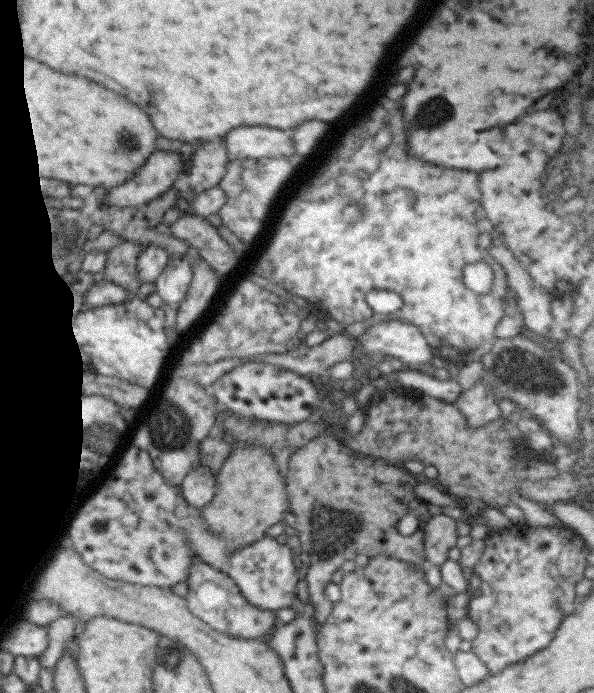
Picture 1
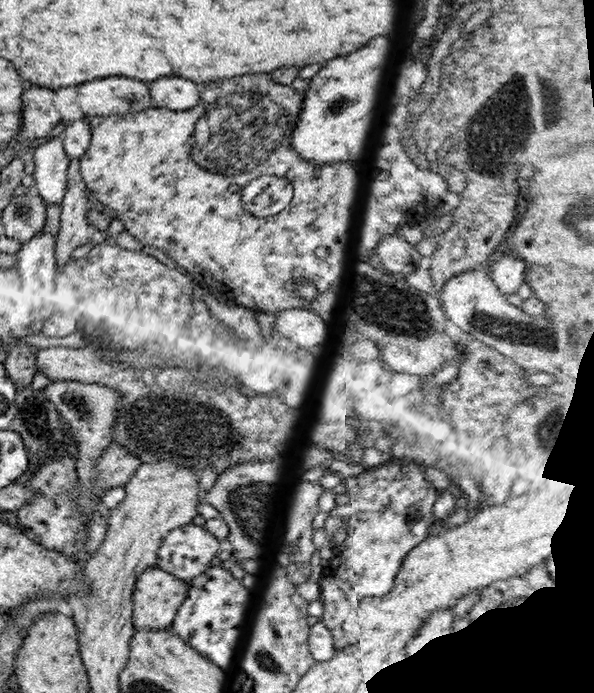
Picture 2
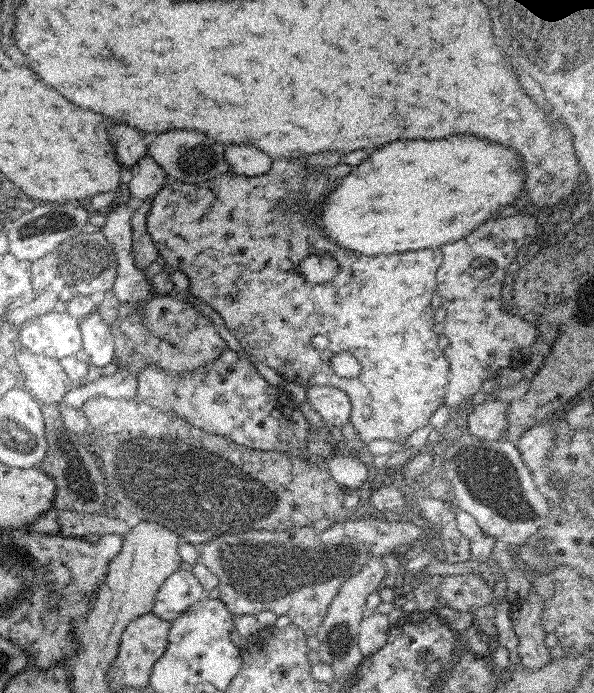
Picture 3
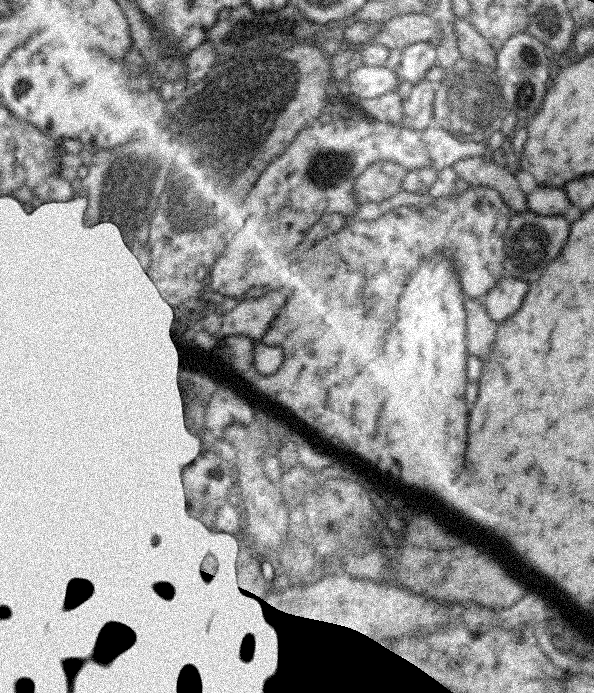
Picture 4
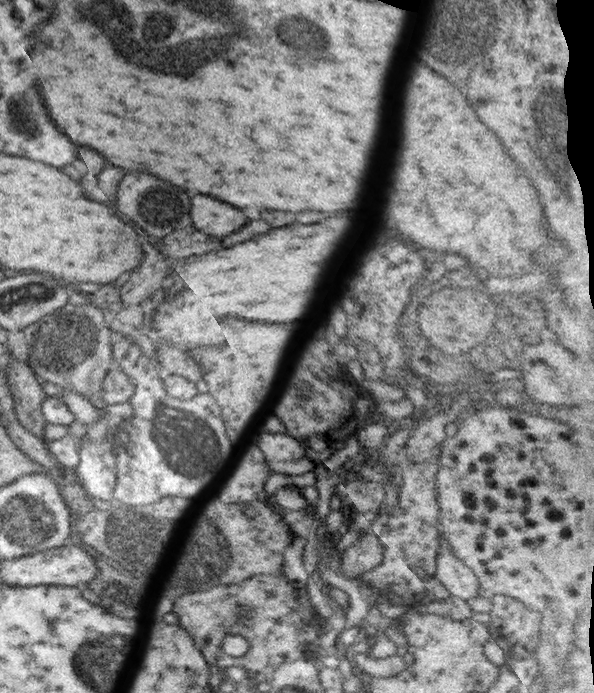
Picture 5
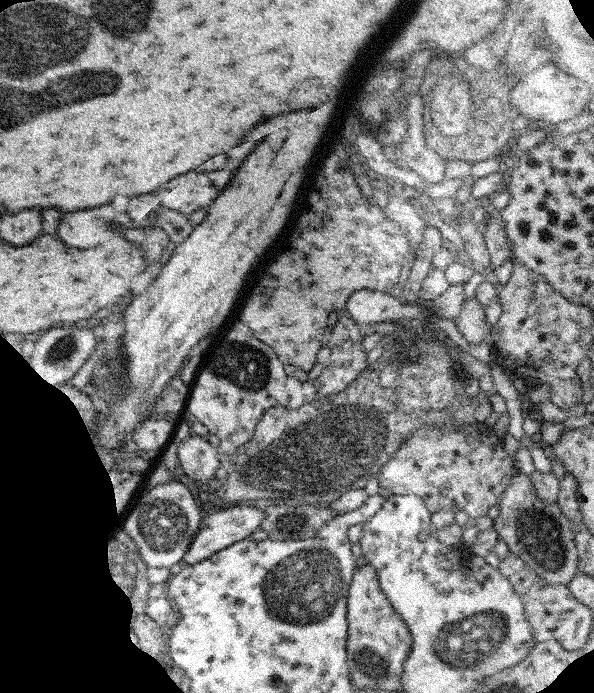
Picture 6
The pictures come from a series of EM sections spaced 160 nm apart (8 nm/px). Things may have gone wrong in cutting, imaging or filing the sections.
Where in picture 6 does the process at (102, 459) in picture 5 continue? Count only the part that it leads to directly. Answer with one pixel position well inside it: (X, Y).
(199, 458)

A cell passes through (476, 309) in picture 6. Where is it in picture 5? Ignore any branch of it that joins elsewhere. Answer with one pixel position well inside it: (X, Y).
(361, 557)

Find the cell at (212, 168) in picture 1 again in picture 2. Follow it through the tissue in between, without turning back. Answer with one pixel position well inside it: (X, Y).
(50, 161)

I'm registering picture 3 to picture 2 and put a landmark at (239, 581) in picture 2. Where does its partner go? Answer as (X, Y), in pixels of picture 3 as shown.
(223, 636)

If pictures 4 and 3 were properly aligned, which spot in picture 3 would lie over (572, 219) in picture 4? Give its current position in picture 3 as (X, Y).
(154, 132)

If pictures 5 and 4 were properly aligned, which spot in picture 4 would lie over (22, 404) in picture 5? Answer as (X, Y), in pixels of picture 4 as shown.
(430, 31)

